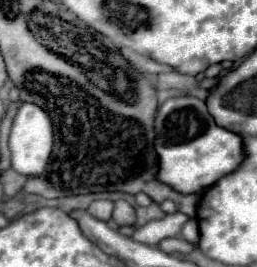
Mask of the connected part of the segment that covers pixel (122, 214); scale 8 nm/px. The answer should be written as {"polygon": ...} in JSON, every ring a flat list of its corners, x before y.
{"polygon":[[115,201,113,209,113,221,123,227,123,225,133,225,135,223,135,209,127,201]]}

